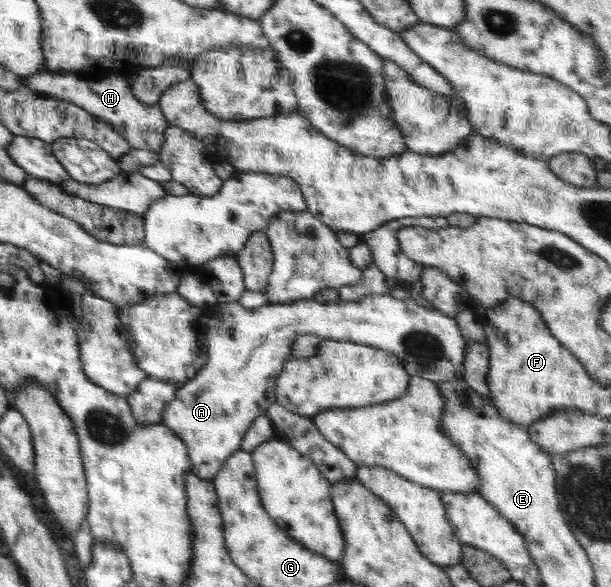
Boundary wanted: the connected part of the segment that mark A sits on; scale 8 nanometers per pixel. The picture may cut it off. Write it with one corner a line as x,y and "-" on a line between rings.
369,294
363,297
359,301
355,302
343,302
341,300
337,303
319,303
314,298
297,300
295,303
280,303
275,305
268,305
259,309
247,309
241,307
238,302
235,304
217,304
217,310
211,318
206,322
206,344
208,359
207,364
204,364
203,368
197,372
197,375
189,380
182,387
177,388
177,394
175,398
167,404
164,410
164,414
161,416
161,424
171,428
179,436
180,440
186,445
189,453
189,459
191,459
190,472
205,480
212,480
217,476
217,472
221,470
223,462
231,456
231,454
238,452
241,449
243,438
250,424
258,417
266,414
267,409
276,402
275,394
275,382
277,377
283,371
285,360
291,355
291,347
295,338
303,334
311,334
317,336
322,341
348,341
356,344
365,344
369,347
374,347
383,351
392,352
395,356
402,359
404,368
410,376
417,376
425,380
432,381
433,383
448,382
453,380
462,379
464,376
463,360
465,360
465,351
468,344
463,339
459,326
455,323
454,318
443,315
443,312
435,308
427,308
423,304
417,304
414,299
397,299
390,294

